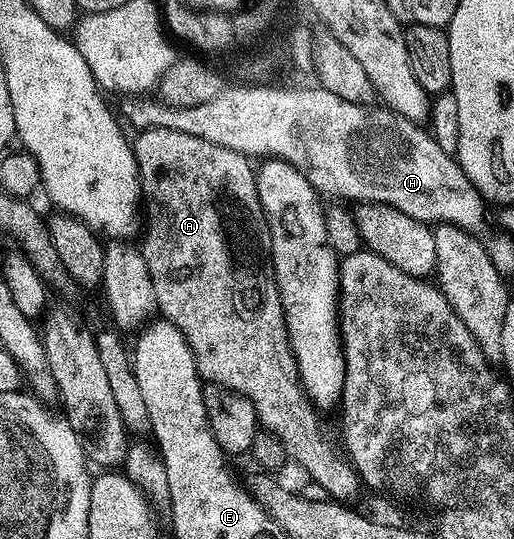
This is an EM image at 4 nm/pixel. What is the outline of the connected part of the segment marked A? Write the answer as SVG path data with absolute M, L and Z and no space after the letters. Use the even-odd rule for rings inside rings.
M147 128L136 135L132 146L141 179L143 232L145 228L139 247L151 274L151 286L155 286L158 313L183 334L195 358L197 374L205 384L227 386L227 390L243 394L255 406L258 425L283 442L286 457L292 463L294 460L325 491L322 493L326 497L338 502L352 501L359 489L357 470L321 433L318 411L301 384L297 359L289 345L283 302L273 276L269 227L259 202L257 173L254 165L249 165L250 157L179 130Z

